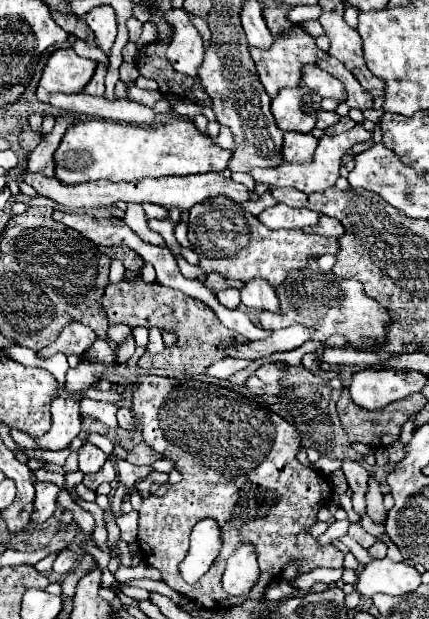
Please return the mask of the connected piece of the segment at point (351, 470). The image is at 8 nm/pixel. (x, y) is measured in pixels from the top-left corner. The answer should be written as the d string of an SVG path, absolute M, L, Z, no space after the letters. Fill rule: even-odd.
M345 460L341 470L345 472L345 478L349 482L349 488L353 490L351 500L353 500L353 510L359 514L359 518L363 518L367 504L365 504L365 494L367 494L367 482L369 482L369 472L351 460Z

